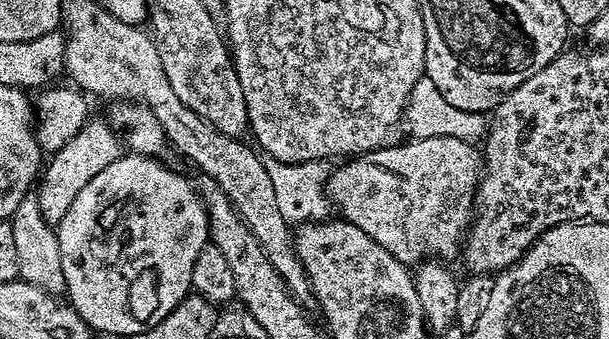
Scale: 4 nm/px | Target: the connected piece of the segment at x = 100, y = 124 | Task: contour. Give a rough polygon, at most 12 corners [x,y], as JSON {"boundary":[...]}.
{"boundary":[[90,117],[41,172],[36,198],[57,225],[123,140]]}

